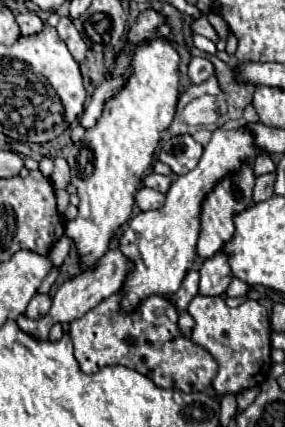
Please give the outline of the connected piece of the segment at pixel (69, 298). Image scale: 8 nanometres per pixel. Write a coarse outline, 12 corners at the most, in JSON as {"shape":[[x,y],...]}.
{"shape":[[119,248],[95,270],[59,286],[43,318],[17,326],[47,340],[57,322],[73,322],[117,294],[135,268]]}

